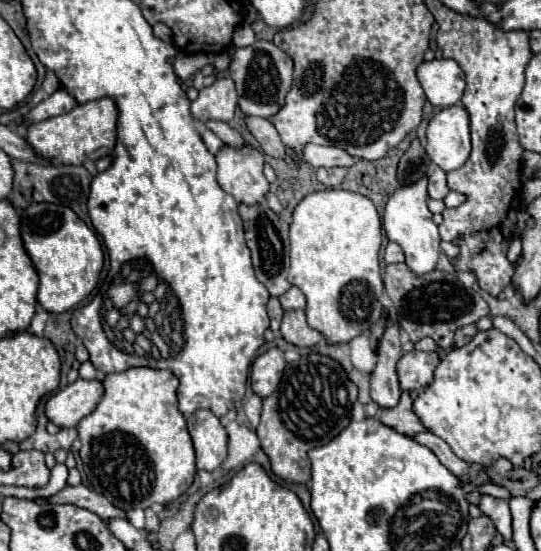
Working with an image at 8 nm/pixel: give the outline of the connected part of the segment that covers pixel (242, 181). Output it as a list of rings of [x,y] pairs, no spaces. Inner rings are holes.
[[[225,145],[225,147],[217,153],[217,165],[219,165],[217,183],[219,183],[227,193],[231,193],[239,203],[243,203],[243,205],[263,203],[265,197],[267,197],[267,193],[269,193],[269,181],[267,181],[265,175],[263,175],[263,163],[265,163],[263,153],[255,151],[255,149],[249,147],[249,145],[245,145],[243,149],[233,149],[233,147]]]

